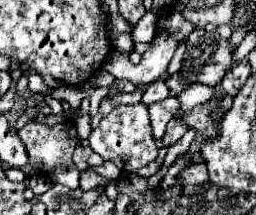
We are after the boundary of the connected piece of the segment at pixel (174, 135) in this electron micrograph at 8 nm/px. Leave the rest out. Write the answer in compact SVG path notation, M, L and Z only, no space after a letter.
M181 117L169 121L169 125L167 125L167 129L165 129L165 135L163 135L162 138L162 143L167 148L171 147L171 145L175 145L175 143L185 135L187 127L185 127L181 121L183 121Z

